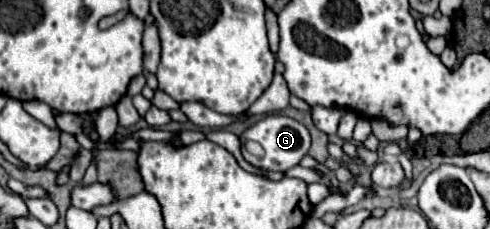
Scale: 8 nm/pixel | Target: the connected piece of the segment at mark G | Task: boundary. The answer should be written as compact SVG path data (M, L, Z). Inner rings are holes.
M271 114L271 116L265 116L263 120L255 122L253 126L249 126L243 134L241 134L241 140L255 140L263 146L265 154L261 158L257 156L243 156L251 166L257 166L261 170L271 170L271 172L285 172L287 168L293 168L299 164L299 160L307 154L309 146L311 146L311 136L309 136L309 130L289 118L289 116L283 116L283 114Z

